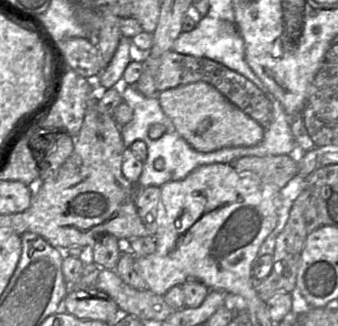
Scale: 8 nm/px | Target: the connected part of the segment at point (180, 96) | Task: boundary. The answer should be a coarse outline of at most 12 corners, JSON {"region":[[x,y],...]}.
{"region":[[212,85],[158,93],[200,152],[259,144],[263,127]]}

